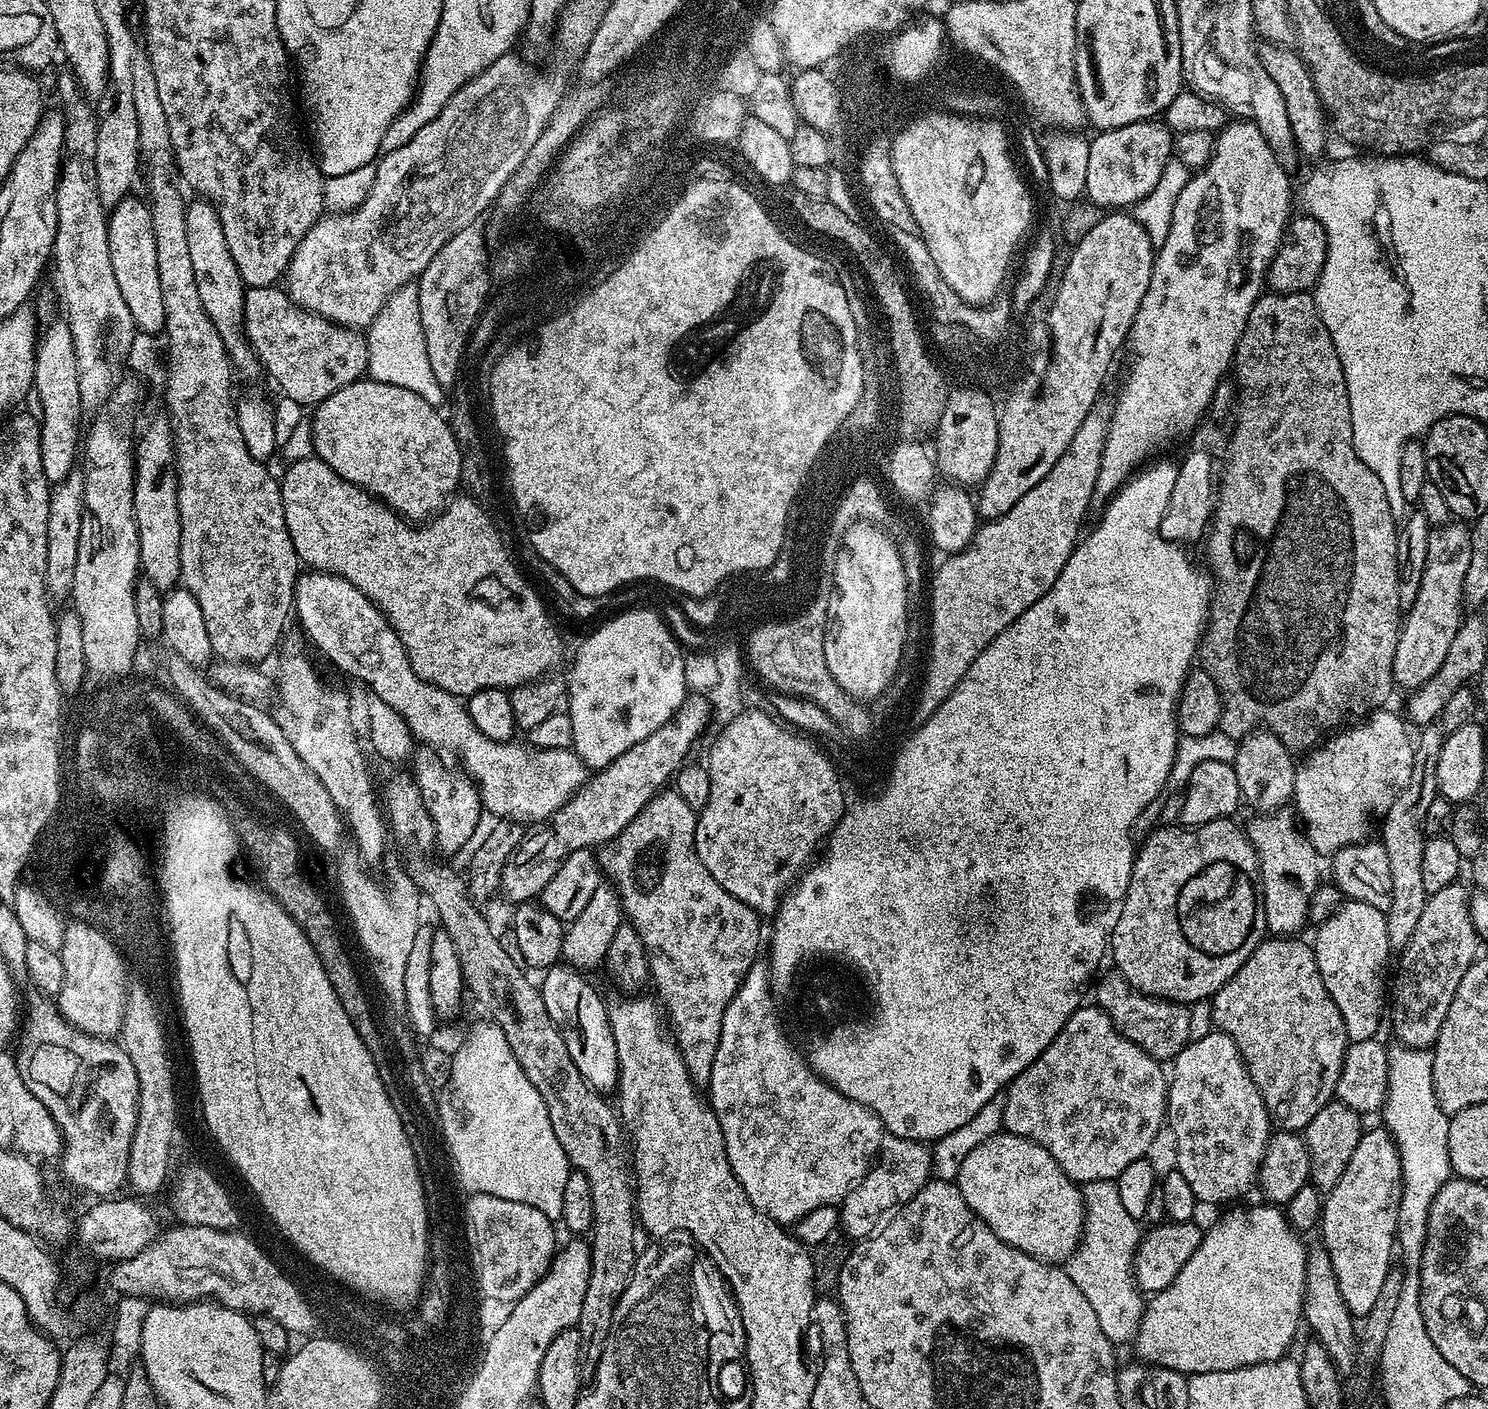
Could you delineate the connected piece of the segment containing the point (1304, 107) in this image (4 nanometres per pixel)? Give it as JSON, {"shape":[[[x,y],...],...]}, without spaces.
{"shape":[[[1267,42],[1261,43],[1258,51],[1266,74],[1274,78],[1278,90],[1282,93],[1282,102],[1286,102],[1286,115],[1290,118],[1290,130],[1294,134],[1299,155],[1301,157],[1322,155],[1324,143],[1328,140],[1328,132],[1330,136],[1330,124],[1326,119],[1324,103],[1320,100],[1318,90],[1314,86],[1314,78],[1304,64],[1304,59],[1299,51],[1291,47]]]}

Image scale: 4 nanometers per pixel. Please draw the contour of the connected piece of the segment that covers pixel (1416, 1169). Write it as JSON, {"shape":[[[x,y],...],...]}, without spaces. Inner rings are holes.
{"shape":[[[1389,1047],[1388,1095],[1382,1107],[1383,1127],[1392,1135],[1400,1155],[1400,1205],[1396,1227],[1396,1248],[1402,1264],[1416,1268],[1416,1256],[1422,1258],[1426,1226],[1432,1200],[1453,1175],[1448,1153],[1449,1113],[1438,1106],[1434,1094],[1434,1062],[1427,1048]]]}

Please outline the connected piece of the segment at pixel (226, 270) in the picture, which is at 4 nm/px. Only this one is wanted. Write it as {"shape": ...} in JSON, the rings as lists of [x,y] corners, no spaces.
{"shape":[[[203,198],[185,207],[186,214],[186,242],[190,242],[190,259],[194,265],[194,283],[198,286],[198,298],[202,300],[202,306],[210,322],[218,330],[218,334],[224,340],[224,346],[228,351],[228,359],[232,361],[235,371],[244,376],[252,376],[258,372],[258,361],[255,352],[248,345],[244,334],[244,293],[246,285],[238,274],[238,266],[234,266],[234,258],[230,258],[230,246],[226,246],[226,234],[222,234],[222,222],[214,210],[214,206]]]}

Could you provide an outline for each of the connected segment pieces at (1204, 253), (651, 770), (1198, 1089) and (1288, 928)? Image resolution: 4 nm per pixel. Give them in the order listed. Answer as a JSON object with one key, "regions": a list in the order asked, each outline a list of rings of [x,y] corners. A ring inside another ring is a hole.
{"regions":[[[[1228,122],[1218,132],[1214,140],[1212,157],[1208,159],[1203,168],[1195,174],[1189,175],[1186,186],[1180,191],[1174,202],[1174,214],[1166,238],[1155,249],[1156,261],[1152,263],[1150,284],[1146,286],[1146,295],[1142,298],[1142,306],[1138,306],[1138,314],[1134,314],[1132,328],[1128,331],[1126,348],[1127,351],[1132,351],[1136,357],[1128,364],[1128,373],[1124,376],[1124,385],[1121,386],[1120,393],[1114,396],[1112,423],[1108,430],[1106,446],[1102,454],[1102,466],[1100,467],[1094,493],[1097,501],[1104,502],[1115,496],[1118,489],[1133,475],[1134,470],[1139,469],[1149,458],[1159,457],[1163,453],[1160,451],[1163,448],[1170,447],[1179,436],[1187,437],[1196,425],[1205,418],[1215,388],[1225,379],[1226,374],[1224,374],[1224,371],[1227,368],[1229,371],[1230,365],[1233,363],[1240,335],[1246,326],[1246,318],[1250,318],[1250,310],[1254,306],[1254,302],[1262,295],[1270,262],[1285,239],[1290,213],[1293,211],[1293,209],[1291,210],[1292,184],[1288,181],[1289,169],[1285,168],[1279,158],[1274,155],[1268,145],[1268,140],[1256,129],[1255,124],[1251,122],[1243,123],[1233,124],[1233,122]]],[[[685,695],[682,706],[667,724],[650,734],[650,738],[638,742],[638,746],[630,746],[630,750],[614,758],[614,762],[599,769],[575,796],[571,796],[557,810],[547,826],[536,830],[541,832],[534,833],[516,853],[513,851],[509,855],[500,879],[502,896],[504,894],[506,899],[513,900],[516,906],[535,901],[567,856],[583,848],[599,849],[609,840],[616,839],[667,785],[664,783],[667,780],[669,783],[680,771],[691,757],[688,755],[696,739],[703,734],[708,719],[712,720],[713,716],[707,695]]],[[[1210,1031],[1202,1038],[1192,1040],[1184,1049],[1176,1055],[1176,1059],[1170,1064],[1170,1079],[1168,1080],[1168,1111],[1166,1113],[1167,1131],[1172,1131],[1172,1140],[1176,1143],[1176,1164],[1175,1171],[1182,1174],[1182,1178],[1186,1178],[1186,1183],[1190,1186],[1190,1190],[1194,1190],[1197,1201],[1201,1205],[1204,1204],[1224,1204],[1227,1200],[1236,1200],[1248,1187],[1257,1183],[1260,1174],[1260,1163],[1264,1157],[1264,1151],[1268,1145],[1268,1137],[1270,1135],[1270,1121],[1268,1111],[1262,1102],[1262,1094],[1258,1094],[1258,1086],[1254,1086],[1254,1078],[1250,1078],[1248,1068],[1244,1065],[1244,1059],[1240,1056],[1238,1046],[1234,1046],[1225,1032]]],[[[1281,810],[1271,814],[1256,814],[1253,815],[1253,820],[1246,824],[1248,840],[1254,846],[1260,867],[1260,889],[1264,895],[1266,926],[1268,932],[1276,938],[1292,938],[1300,934],[1304,924],[1309,923],[1310,898],[1316,887],[1322,883],[1322,876],[1320,876],[1321,853],[1314,850],[1314,846],[1308,841],[1307,832],[1298,823],[1297,817],[1291,811],[1289,812]]]]}

